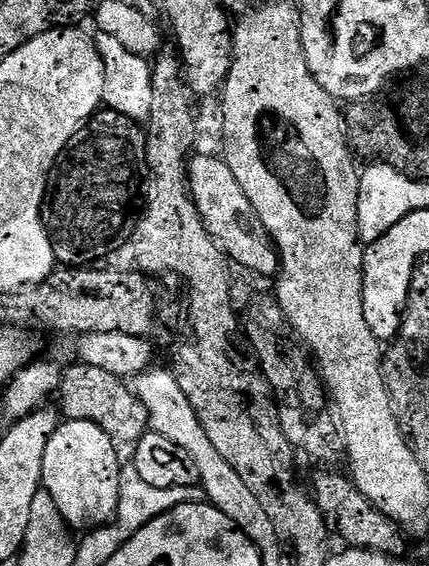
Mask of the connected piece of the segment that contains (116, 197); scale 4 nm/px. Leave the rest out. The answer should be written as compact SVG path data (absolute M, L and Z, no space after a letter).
M104 108L95 114L87 124L83 125L73 135L73 139L69 139L69 143L61 151L61 155L55 160L55 165L51 168L47 175L47 190L43 196L43 226L51 240L53 247L53 255L56 262L63 267L91 267L96 263L102 262L111 252L121 247L131 233L134 231L135 220L141 209L141 198L145 193L145 182L148 179L148 171L146 167L146 132L144 126L138 121L129 119L125 115L115 113L111 109Z

